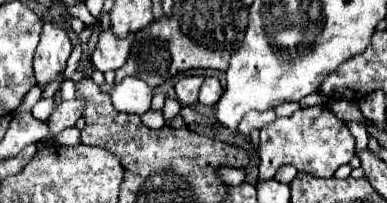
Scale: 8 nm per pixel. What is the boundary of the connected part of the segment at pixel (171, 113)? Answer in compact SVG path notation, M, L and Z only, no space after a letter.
M168 98L166 100L166 106L164 106L164 120L166 120L166 124L164 126L170 126L170 122L178 116L178 112L180 112L180 104L178 104L178 100L172 100L172 98Z

